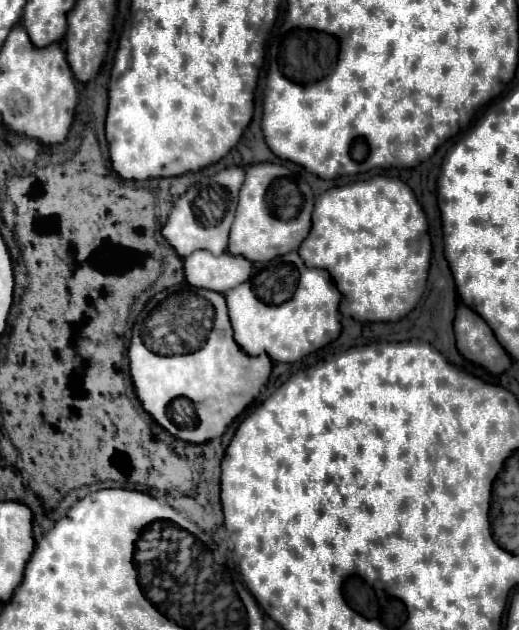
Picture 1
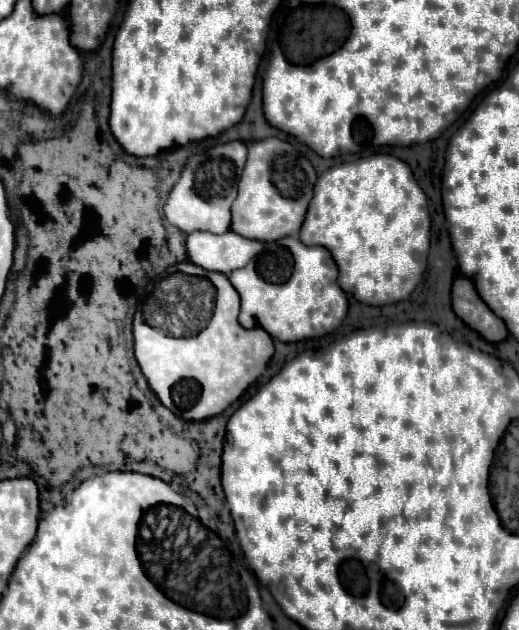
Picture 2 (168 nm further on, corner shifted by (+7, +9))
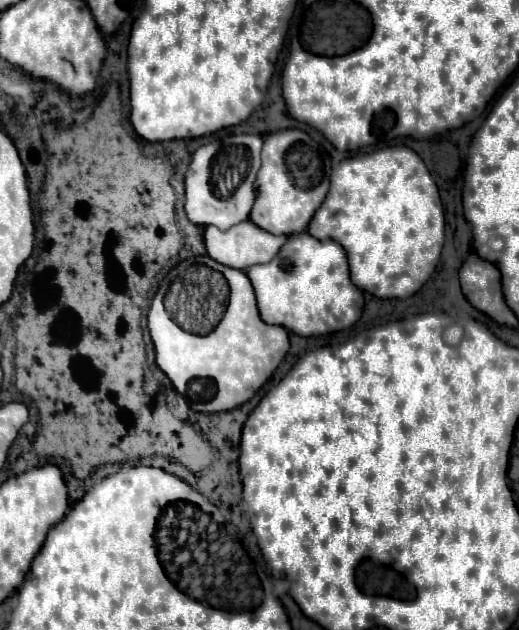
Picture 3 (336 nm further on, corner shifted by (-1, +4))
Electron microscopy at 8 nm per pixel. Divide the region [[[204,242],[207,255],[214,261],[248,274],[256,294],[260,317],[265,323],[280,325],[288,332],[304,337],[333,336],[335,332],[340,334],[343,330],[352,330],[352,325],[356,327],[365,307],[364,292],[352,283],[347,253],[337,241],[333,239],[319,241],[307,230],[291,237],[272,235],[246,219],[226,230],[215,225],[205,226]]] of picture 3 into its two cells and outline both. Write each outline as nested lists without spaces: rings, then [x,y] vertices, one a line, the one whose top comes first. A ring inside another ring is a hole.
[[[240,221],[239,224],[232,225],[229,229],[223,230],[215,225],[204,227],[204,242],[207,249],[207,255],[212,257],[214,261],[224,264],[234,269],[240,269],[244,272],[252,265],[259,263],[268,263],[285,245],[288,235],[272,235],[264,229],[260,229],[253,221]]]
[[[307,230],[292,235],[272,261],[252,265],[246,274],[252,282],[262,320],[304,337],[333,336],[335,332],[352,330],[365,307],[363,290],[350,278],[344,247],[333,239],[319,241]]]

